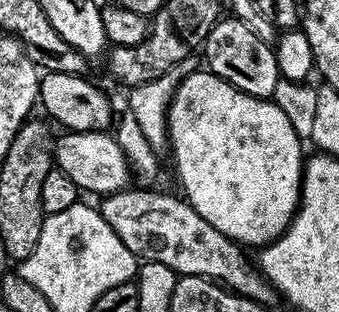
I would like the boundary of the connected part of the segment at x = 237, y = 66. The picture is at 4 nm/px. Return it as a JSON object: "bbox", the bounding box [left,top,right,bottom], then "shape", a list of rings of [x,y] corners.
{"bbox":[202,17,282,99],"shape":[[[231,17],[217,19],[204,39],[202,55],[208,58],[207,70],[230,81],[230,85],[242,89],[242,93],[259,99],[272,97],[275,86],[282,78],[275,50],[266,41],[262,41],[262,37],[257,37],[249,27],[242,25],[242,21]]]}

